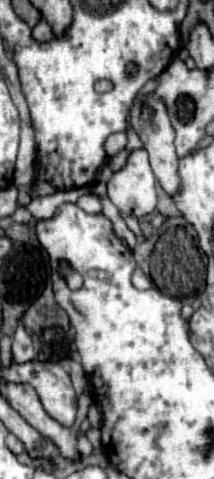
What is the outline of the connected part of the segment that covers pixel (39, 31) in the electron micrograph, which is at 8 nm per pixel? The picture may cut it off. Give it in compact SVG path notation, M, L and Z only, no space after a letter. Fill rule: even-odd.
M40 20L40 24L36 24L32 28L32 36L38 42L50 42L50 40L54 40L54 30L52 30L52 26L46 20Z

